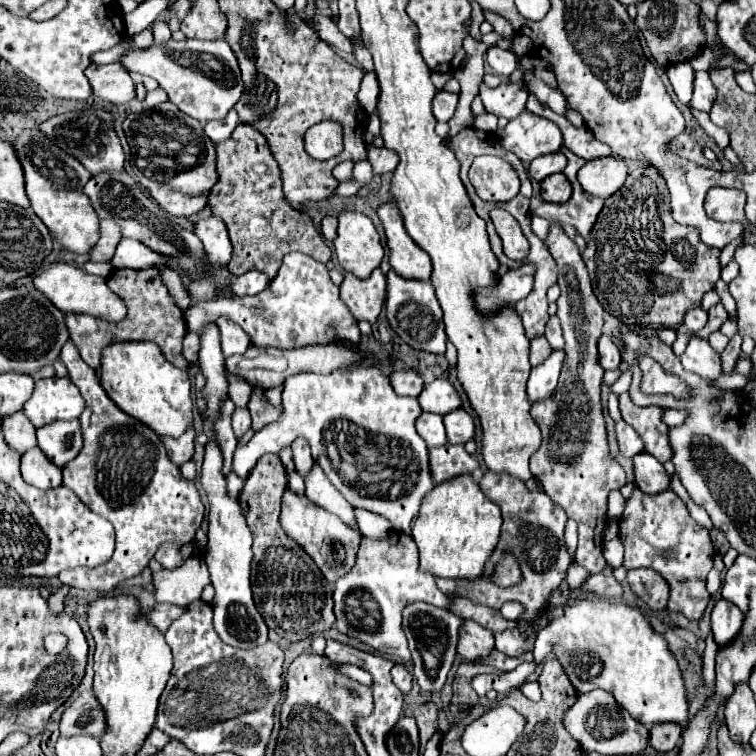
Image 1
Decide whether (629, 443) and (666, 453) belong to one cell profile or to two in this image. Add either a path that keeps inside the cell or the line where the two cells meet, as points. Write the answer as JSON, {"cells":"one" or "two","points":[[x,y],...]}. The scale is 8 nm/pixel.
{"cells":"two","points":[[621,418],[627,424],[632,425],[639,433],[639,436],[642,437],[644,451]]}

